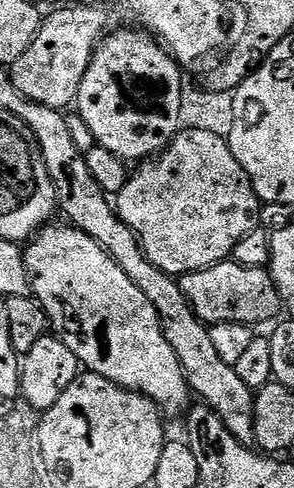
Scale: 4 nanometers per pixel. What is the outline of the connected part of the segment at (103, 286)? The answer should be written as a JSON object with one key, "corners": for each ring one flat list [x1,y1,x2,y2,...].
{"corners":[[47,224,41,232,31,237,22,254,31,294,44,307,49,328,66,344,68,351,76,355,83,370,150,398,163,414,181,414,187,408,186,400,191,400,192,394,182,373,180,359,176,359,176,351,172,351,168,339,164,339,156,307,148,303,144,291,140,291,140,287,136,287,136,283,132,283,132,279,120,271,117,263,102,250,100,243,69,224,54,224]]}

